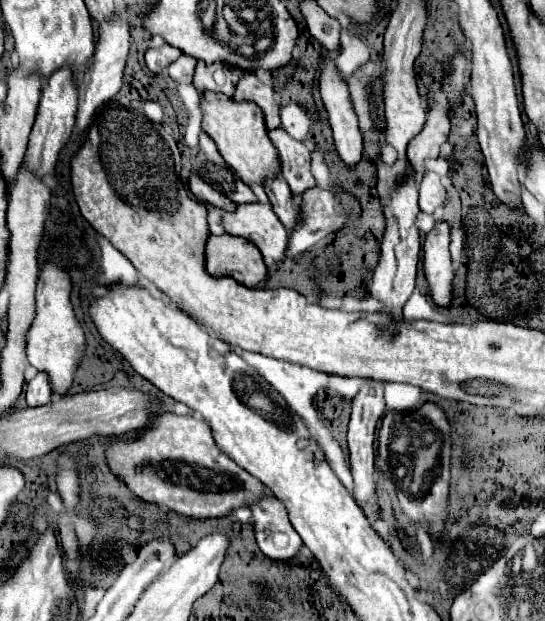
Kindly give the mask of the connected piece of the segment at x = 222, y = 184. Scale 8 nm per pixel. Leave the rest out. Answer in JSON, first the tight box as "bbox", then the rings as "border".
{"bbox":[196,135,254,203],"border":[[[200,135],[200,153],[196,157],[196,173],[208,181],[216,191],[224,193],[234,203],[254,203],[252,189],[220,159],[220,153],[208,135]]]}

